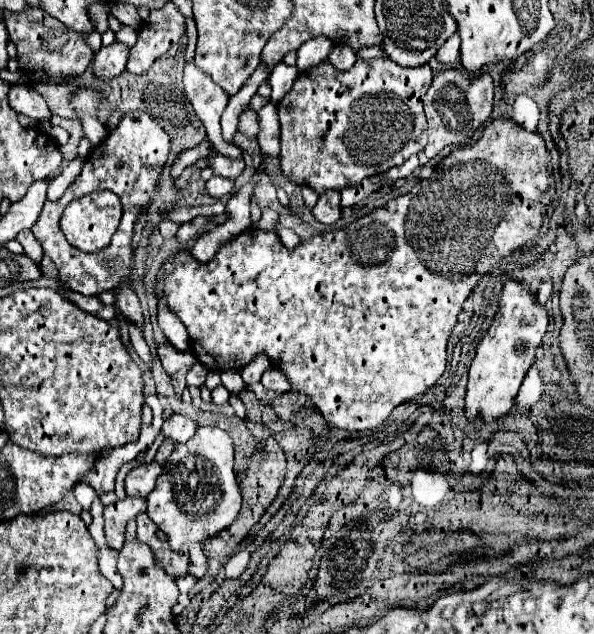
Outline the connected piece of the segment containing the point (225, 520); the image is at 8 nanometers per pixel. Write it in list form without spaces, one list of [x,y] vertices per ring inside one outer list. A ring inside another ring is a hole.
[[[211,426],[197,428],[193,442],[189,442],[187,446],[191,448],[185,458],[169,464],[157,478],[157,486],[153,488],[153,492],[147,496],[147,516],[159,526],[161,532],[165,532],[173,550],[179,550],[183,544],[203,542],[205,536],[217,536],[235,520],[237,512],[241,510],[241,492],[237,486],[237,476],[233,472],[233,440],[229,438],[229,434],[221,428]]]

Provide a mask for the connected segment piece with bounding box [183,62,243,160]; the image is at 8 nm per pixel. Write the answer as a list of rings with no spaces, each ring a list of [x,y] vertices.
[[[193,62],[185,66],[185,76],[183,76],[183,84],[185,84],[185,94],[197,114],[197,118],[203,122],[209,142],[213,142],[215,150],[223,156],[227,156],[234,160],[243,158],[243,152],[237,146],[225,144],[223,136],[221,136],[221,112],[227,106],[229,94],[225,94],[207,74],[203,74]]]

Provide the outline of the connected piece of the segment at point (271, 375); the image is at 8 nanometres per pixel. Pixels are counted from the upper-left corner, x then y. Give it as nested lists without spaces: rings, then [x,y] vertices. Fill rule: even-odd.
[[[269,368],[263,378],[261,378],[261,384],[265,386],[265,390],[273,390],[275,394],[285,394],[289,392],[289,382],[285,378],[285,374],[281,370],[275,370],[275,368]]]

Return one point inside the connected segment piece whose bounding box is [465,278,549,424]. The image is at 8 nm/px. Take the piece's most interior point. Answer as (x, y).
(506, 352)

